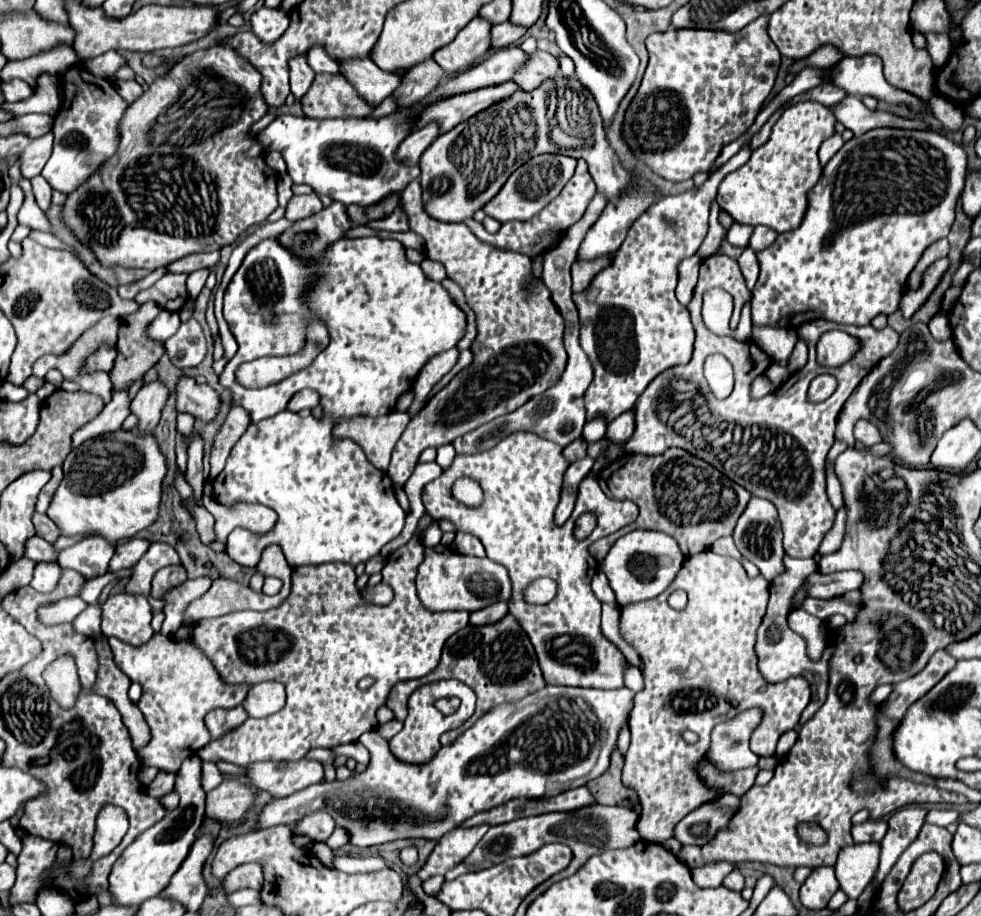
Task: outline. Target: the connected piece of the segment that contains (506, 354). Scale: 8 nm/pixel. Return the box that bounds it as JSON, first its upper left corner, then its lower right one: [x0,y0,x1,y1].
[387,180,567,486]

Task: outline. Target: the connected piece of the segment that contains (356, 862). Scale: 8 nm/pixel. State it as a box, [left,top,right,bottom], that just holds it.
[335,856,387,874]

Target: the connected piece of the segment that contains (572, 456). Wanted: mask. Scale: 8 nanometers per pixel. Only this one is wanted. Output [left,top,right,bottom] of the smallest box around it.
[563,437,587,463]

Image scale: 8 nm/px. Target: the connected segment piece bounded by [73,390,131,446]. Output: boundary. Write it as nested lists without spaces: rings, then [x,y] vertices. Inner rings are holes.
[[[119,390],[113,394],[113,400],[103,408],[103,412],[97,416],[97,420],[91,420],[73,436],[73,446],[81,444],[83,440],[89,440],[93,436],[101,436],[105,432],[115,432],[121,428],[123,420],[131,414],[131,400],[127,390]]]

